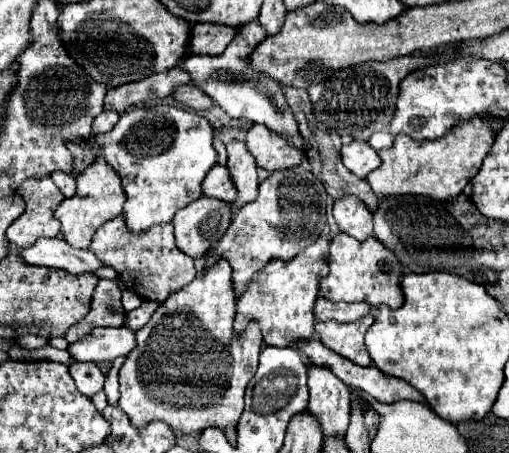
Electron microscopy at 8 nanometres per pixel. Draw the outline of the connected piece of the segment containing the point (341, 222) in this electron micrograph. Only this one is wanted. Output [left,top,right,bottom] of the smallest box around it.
[333,196,373,242]

